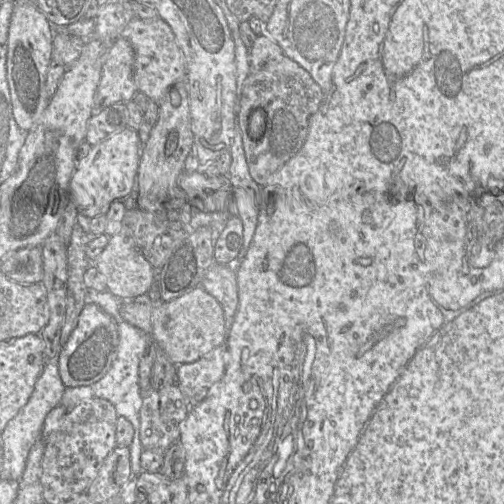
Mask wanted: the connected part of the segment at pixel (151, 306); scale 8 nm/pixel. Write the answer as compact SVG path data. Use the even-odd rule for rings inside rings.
M201 286L166 303L138 303L123 300L121 317L148 334L173 364L192 363L225 344L227 329L220 303Z

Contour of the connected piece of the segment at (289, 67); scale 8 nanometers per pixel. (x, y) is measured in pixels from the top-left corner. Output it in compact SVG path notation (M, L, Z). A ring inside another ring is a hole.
M284 54L271 59L256 72L250 72L244 83L238 103L237 126L250 174L263 188L307 140L310 123L322 103L322 91L306 70ZM257 108L265 111L266 126L263 136L254 140L249 135L249 120L252 111Z

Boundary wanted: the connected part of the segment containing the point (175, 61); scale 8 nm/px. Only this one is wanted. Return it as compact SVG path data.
M136 16L129 19L120 36L127 39L135 52L135 81L138 92L158 102L177 82L184 79L185 59L170 26L160 17L143 20Z

